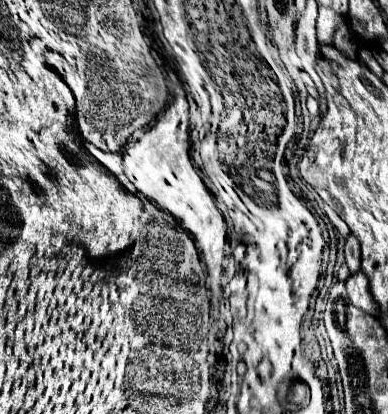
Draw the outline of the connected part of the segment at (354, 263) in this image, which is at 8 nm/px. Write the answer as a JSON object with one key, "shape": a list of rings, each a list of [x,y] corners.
{"shape":[[[349,235],[349,237],[347,237],[347,241],[345,241],[345,263],[347,263],[347,267],[349,267],[349,271],[351,271],[351,273],[359,271],[359,267],[361,267],[359,241],[357,241],[353,235]]]}

